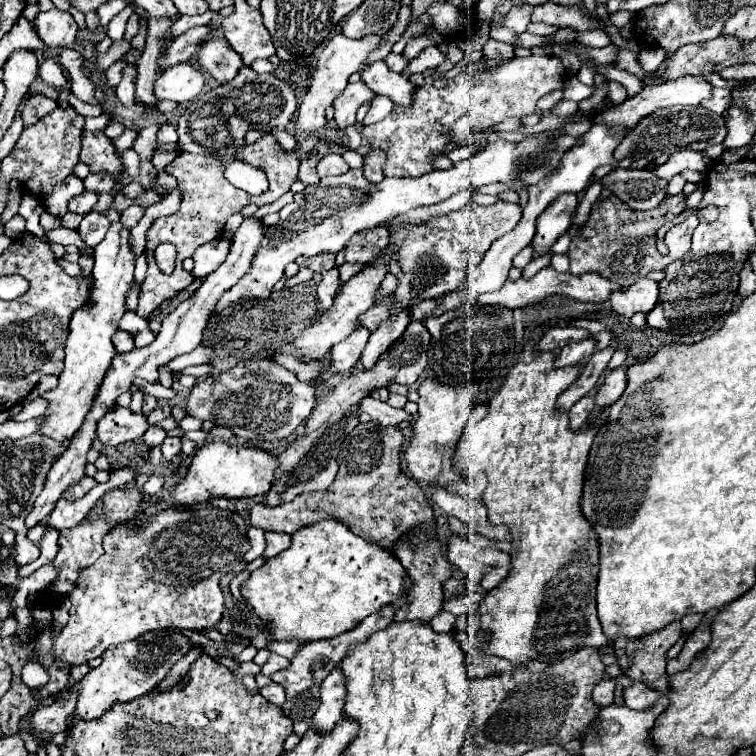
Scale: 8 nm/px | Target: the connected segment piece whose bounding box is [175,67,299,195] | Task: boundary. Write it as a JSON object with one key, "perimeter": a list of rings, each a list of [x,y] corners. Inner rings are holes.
{"perimeter":[[[241,67],[235,79],[219,85],[185,105],[183,115],[177,121],[177,145],[189,153],[203,153],[215,155],[225,159],[225,177],[237,189],[247,191],[249,195],[261,195],[267,191],[267,177],[265,173],[253,169],[251,165],[233,161],[231,155],[243,147],[243,137],[251,129],[271,131],[273,129],[289,129],[293,127],[293,117],[299,105],[295,99],[293,89],[277,79],[275,75],[257,75],[253,69]]]}

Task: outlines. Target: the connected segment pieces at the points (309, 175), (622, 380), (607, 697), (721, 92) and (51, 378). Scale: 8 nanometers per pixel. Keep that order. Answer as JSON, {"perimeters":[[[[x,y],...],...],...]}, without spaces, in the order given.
{"perimeters":[[[[317,151],[315,155],[309,155],[309,157],[303,157],[303,161],[299,163],[299,179],[305,183],[305,185],[317,185],[319,183],[319,175],[317,175],[317,163],[319,159],[323,157],[323,151]]],[[[619,367],[619,369],[607,373],[605,381],[601,383],[601,387],[599,387],[597,395],[595,395],[595,403],[597,403],[599,407],[611,405],[615,399],[619,399],[621,391],[623,391],[625,385],[627,385],[627,375],[625,375],[625,371],[627,371],[627,367]]],[[[603,679],[595,689],[593,689],[593,703],[597,703],[597,707],[607,707],[613,703],[613,687],[615,681],[611,679]]],[[[713,89],[713,97],[701,103],[705,109],[715,113],[725,113],[727,105],[731,105],[731,91],[729,89]]],[[[44,375],[37,383],[36,390],[41,396],[43,395],[43,393],[45,393],[45,391],[54,389],[54,387],[56,387],[57,385],[58,385],[58,377],[54,375]]]]}

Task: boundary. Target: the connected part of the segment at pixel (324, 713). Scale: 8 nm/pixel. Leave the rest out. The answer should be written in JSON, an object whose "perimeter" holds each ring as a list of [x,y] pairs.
{"perimeter":[[[333,669],[321,685],[321,705],[309,721],[309,729],[319,735],[327,735],[333,731],[335,723],[343,719],[343,703],[345,703],[345,685],[341,669]]]}

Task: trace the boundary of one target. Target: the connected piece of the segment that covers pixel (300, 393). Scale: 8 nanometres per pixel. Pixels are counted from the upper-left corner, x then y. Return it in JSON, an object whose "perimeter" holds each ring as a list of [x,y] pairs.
{"perimeter":[[[267,359],[241,361],[237,363],[237,367],[225,373],[211,375],[205,381],[199,381],[187,399],[185,413],[201,421],[211,421],[215,425],[229,427],[237,437],[243,437],[247,443],[257,447],[261,443],[291,437],[315,407],[317,403],[315,391],[317,391],[315,381],[303,383],[297,379],[295,373]]]}

